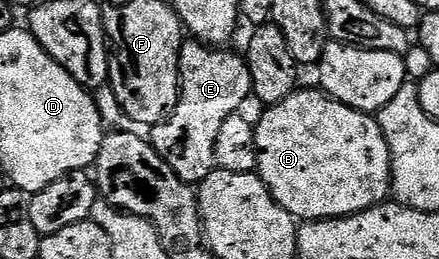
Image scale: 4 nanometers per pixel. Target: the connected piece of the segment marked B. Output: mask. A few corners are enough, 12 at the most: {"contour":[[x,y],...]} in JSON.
{"contour":[[296,89],[254,123],[257,173],[296,220],[388,201],[376,119]]}

